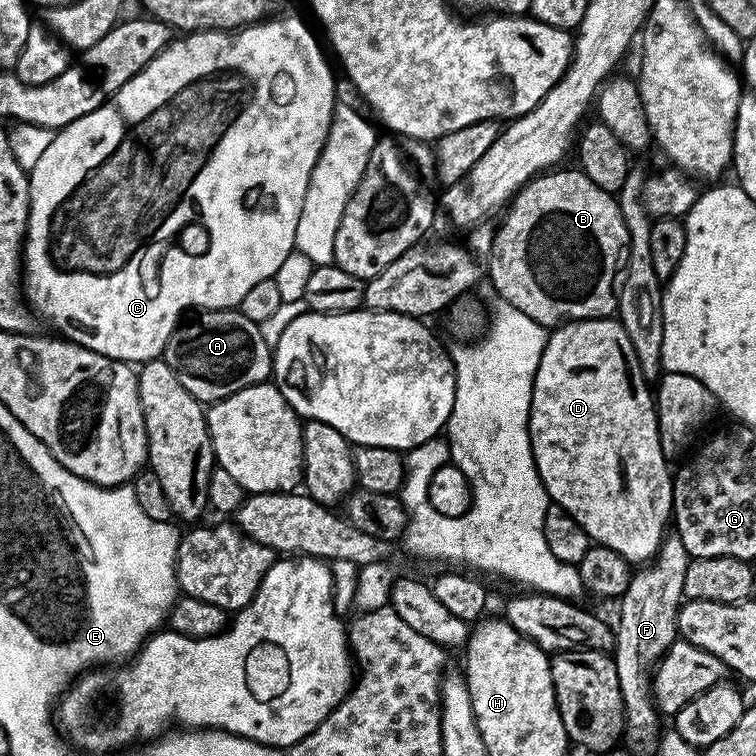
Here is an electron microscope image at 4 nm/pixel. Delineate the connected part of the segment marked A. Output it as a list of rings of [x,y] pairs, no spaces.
[[[198,312],[189,316],[174,346],[170,346],[162,357],[176,372],[178,382],[194,394],[201,402],[215,402],[243,388],[263,384],[272,376],[272,351],[262,340],[257,325],[247,315],[231,312]]]

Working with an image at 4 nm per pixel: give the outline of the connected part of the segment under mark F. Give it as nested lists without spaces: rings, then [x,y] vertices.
[[[675,534],[665,535],[655,556],[633,571],[628,588],[618,600],[620,621],[614,624],[614,659],[624,703],[626,740],[632,744],[653,745],[658,738],[658,709],[652,694],[650,673],[678,638],[676,614],[685,599],[684,579],[689,559],[682,538]]]

